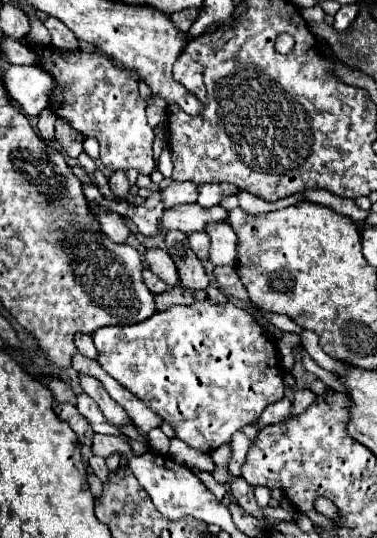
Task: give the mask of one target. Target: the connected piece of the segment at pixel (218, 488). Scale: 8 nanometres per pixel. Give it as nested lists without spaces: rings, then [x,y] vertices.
[[[191,468],[191,472],[193,472],[193,474],[195,474],[195,476],[197,476],[197,478],[199,478],[199,480],[201,480],[201,482],[203,482],[203,484],[205,484],[213,494],[215,494],[215,496],[217,496],[217,492],[229,492],[227,486],[219,484],[219,482],[209,474],[209,472],[199,472],[197,468]]]

